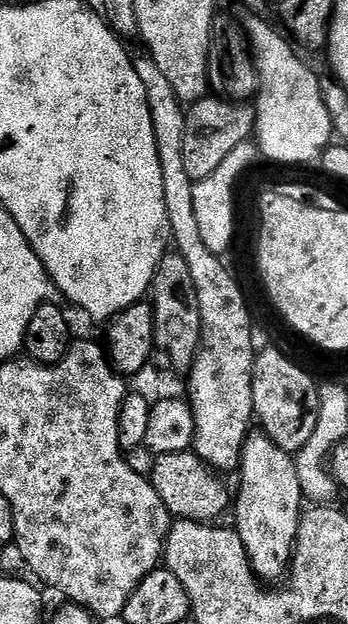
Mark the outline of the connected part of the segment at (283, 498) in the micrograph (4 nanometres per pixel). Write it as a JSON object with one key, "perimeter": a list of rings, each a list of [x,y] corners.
{"perimeter":[[[263,431],[249,432],[240,453],[238,476],[240,494],[237,492],[234,497],[236,534],[242,539],[252,570],[261,582],[283,582],[290,573],[300,518],[306,505],[304,492],[298,483],[295,456],[282,451],[282,447],[278,447],[278,443],[271,441]]]}

